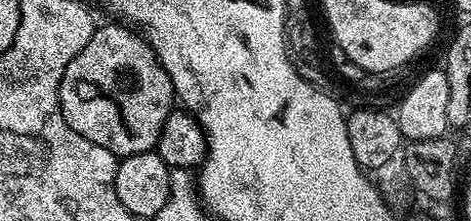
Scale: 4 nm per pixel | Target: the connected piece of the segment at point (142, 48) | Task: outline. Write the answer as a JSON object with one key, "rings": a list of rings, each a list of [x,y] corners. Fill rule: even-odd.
{"rings":[[[121,22],[94,27],[91,42],[71,58],[59,86],[61,113],[71,126],[83,138],[111,150],[114,156],[124,158],[140,152],[152,152],[156,149],[157,139],[163,130],[163,122],[174,111],[175,97],[171,78],[167,70],[158,62],[153,48],[132,27]]]}

